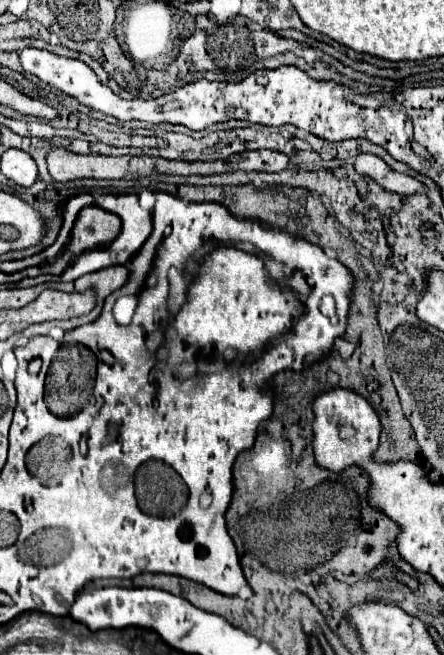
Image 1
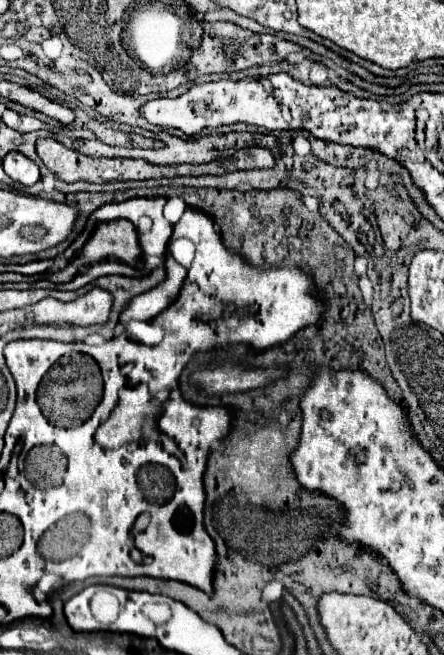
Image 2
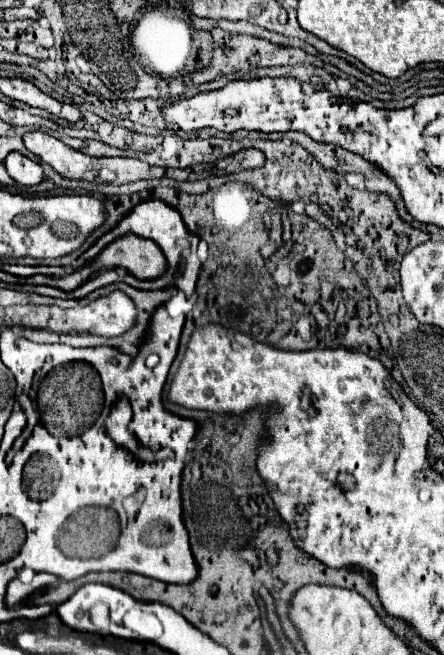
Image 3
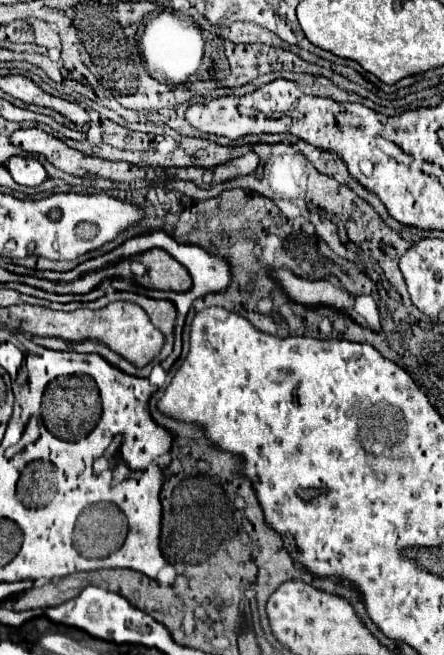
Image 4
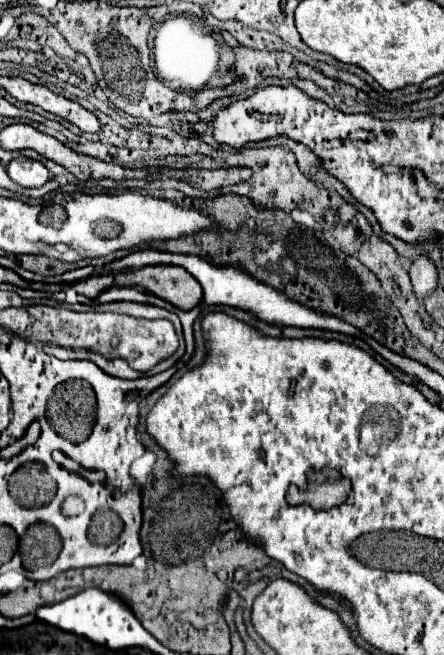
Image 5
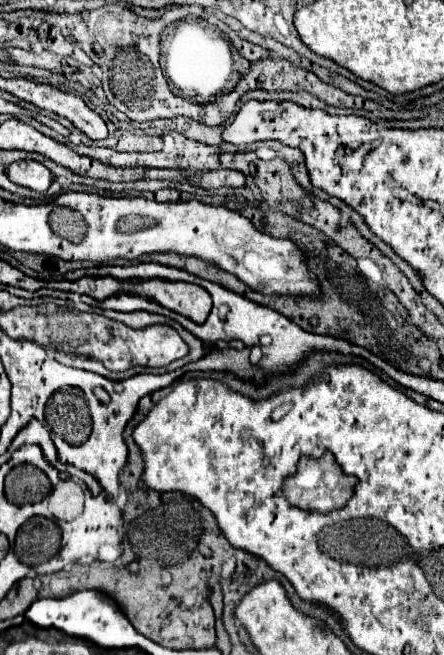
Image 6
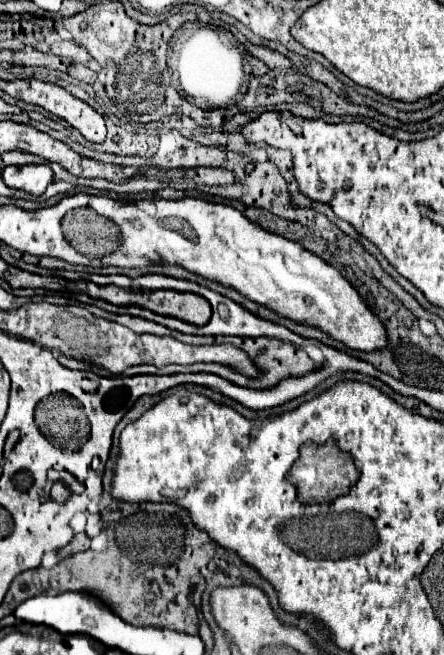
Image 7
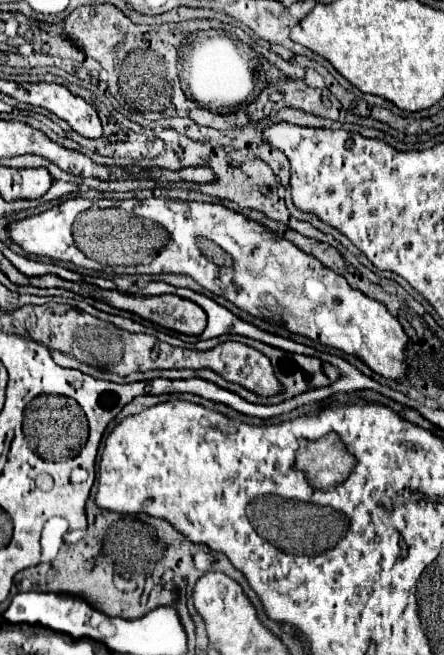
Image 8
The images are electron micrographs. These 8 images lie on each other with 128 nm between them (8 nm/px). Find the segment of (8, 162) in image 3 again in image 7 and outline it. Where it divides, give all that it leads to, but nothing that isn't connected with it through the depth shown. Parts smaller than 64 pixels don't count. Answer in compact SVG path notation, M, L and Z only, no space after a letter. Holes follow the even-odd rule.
M8 166L2 170L2 180L8 188L42 196L52 182L52 170L48 166Z

